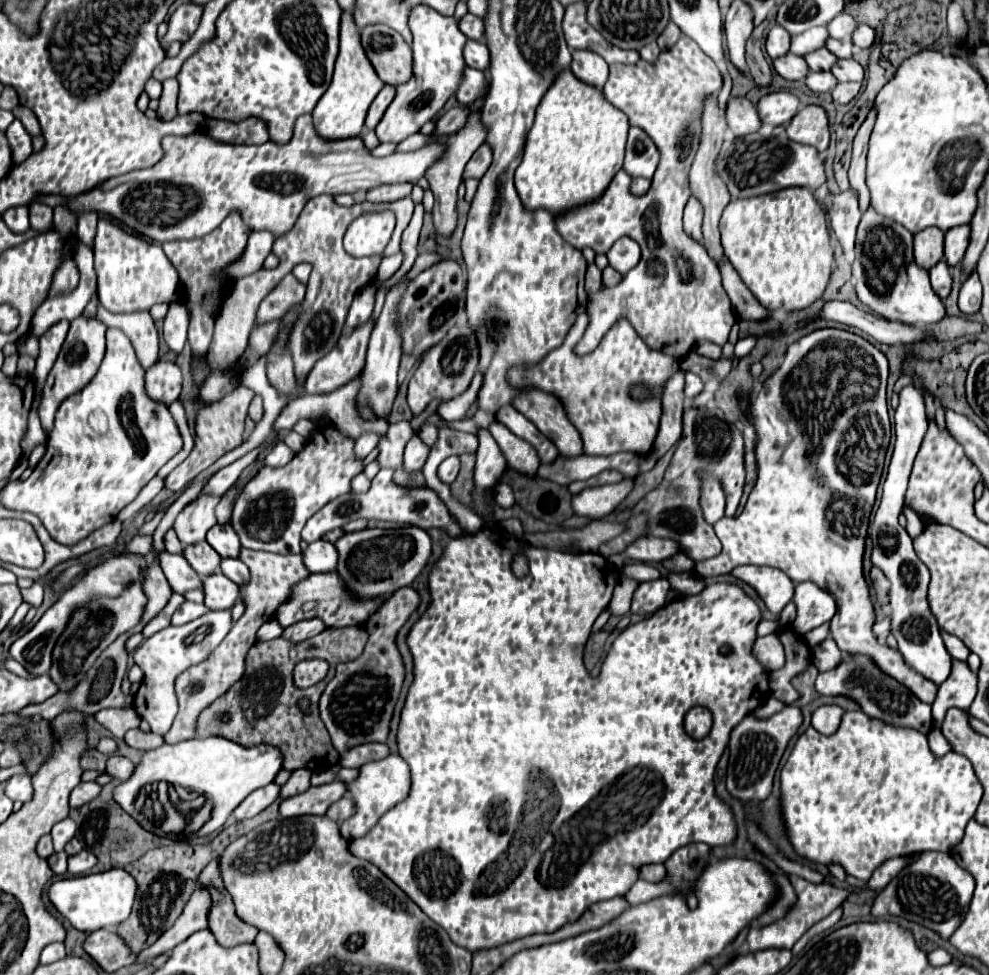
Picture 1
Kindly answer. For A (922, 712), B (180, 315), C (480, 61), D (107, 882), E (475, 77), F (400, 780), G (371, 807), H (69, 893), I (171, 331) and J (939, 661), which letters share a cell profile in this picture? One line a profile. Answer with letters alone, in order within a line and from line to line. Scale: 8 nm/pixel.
A
B I
C
D H
E
F G
J

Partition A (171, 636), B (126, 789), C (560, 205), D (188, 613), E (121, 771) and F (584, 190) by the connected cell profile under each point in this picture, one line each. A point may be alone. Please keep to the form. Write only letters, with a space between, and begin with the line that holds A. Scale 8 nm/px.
A
B
C F
D
E

